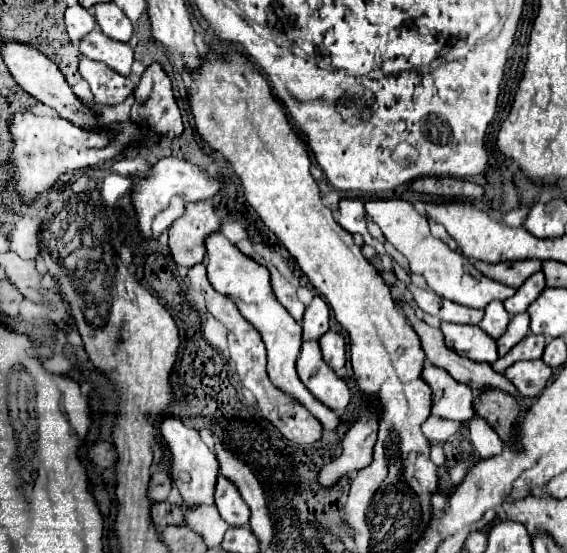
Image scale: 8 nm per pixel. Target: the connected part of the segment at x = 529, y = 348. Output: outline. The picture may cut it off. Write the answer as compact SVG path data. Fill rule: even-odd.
M528 334L524 340L518 342L518 346L514 346L506 356L498 358L492 368L496 372L504 372L508 366L512 366L514 362L520 362L520 360L536 360L536 358L542 358L542 352L544 352L544 336L534 336L534 334Z

